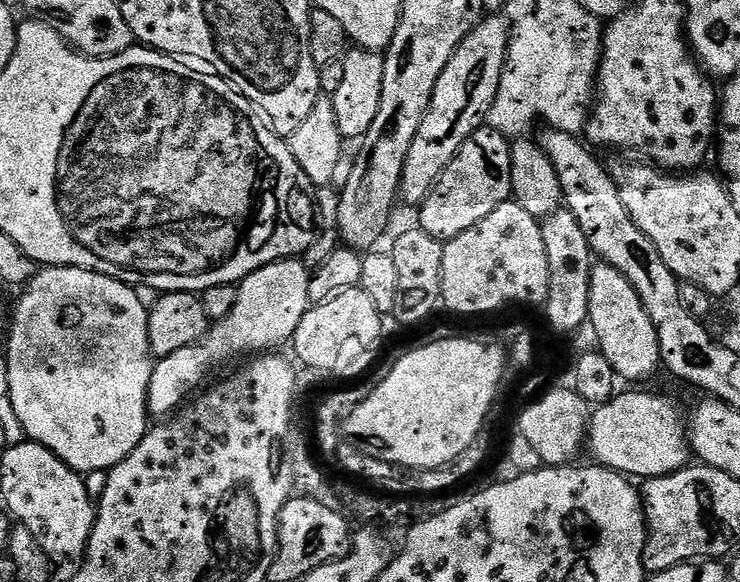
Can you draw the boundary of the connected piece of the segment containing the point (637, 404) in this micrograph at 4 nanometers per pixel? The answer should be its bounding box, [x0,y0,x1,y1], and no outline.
[586,392,694,478]

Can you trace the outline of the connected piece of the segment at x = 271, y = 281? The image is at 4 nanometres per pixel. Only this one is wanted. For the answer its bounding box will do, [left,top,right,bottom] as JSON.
[148,258,310,418]

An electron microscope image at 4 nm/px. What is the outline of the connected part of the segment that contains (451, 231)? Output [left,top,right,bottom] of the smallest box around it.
[419,126,511,242]

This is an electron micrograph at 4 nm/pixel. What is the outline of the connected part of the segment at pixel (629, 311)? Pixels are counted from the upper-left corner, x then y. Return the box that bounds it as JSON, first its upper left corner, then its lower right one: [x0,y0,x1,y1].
[588,262,662,380]

